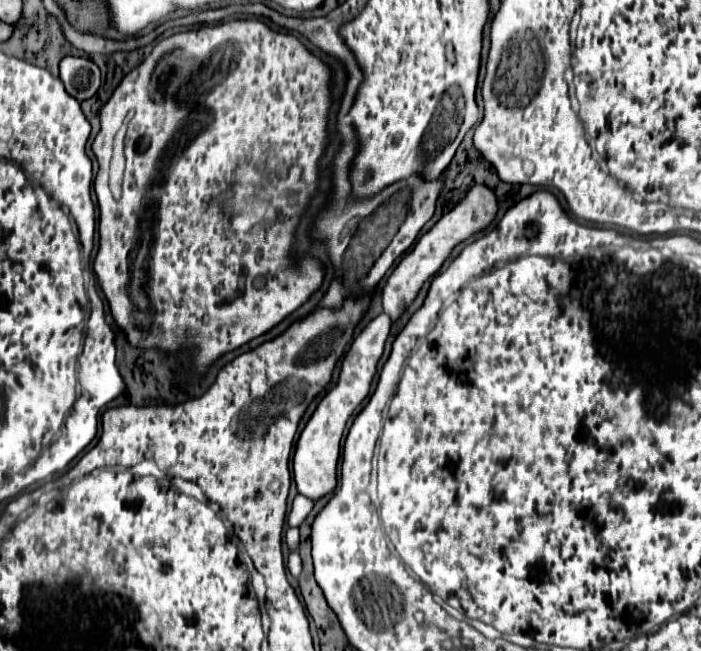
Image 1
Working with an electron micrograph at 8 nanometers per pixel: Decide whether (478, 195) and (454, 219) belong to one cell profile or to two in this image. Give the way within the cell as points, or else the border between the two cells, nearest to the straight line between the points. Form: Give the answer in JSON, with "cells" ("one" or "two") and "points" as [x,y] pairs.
{"cells":"one","points":[[465,207]]}

